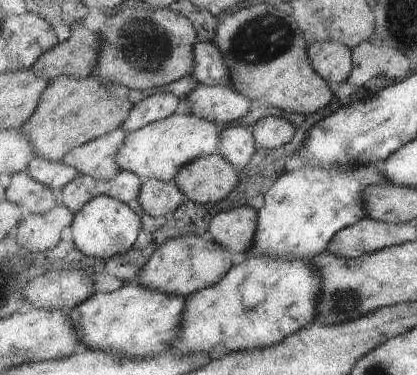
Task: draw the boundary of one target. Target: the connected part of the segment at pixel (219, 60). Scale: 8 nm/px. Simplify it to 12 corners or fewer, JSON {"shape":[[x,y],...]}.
{"shape":[[197,41],[191,75],[201,84],[229,85],[230,70],[213,42]]}

